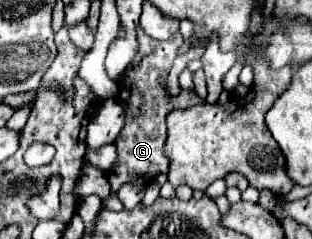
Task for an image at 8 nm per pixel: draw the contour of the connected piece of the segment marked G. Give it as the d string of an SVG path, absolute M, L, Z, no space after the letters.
M137 30L139 36L139 68L127 68L121 78L121 104L125 106L125 126L121 130L121 136L115 140L117 146L117 162L107 172L111 190L117 192L123 184L135 184L135 186L147 186L155 180L157 174L167 174L169 158L165 156L165 140L167 140L167 126L165 116L171 110L177 108L191 108L197 104L205 104L203 98L199 98L193 90L183 90L177 96L171 96L165 88L167 74L173 66L173 60L177 56L177 50L183 46L183 38L175 36L167 42L153 40L143 34L143 30Z

